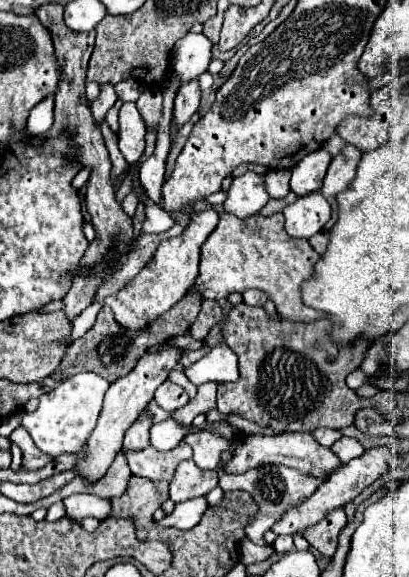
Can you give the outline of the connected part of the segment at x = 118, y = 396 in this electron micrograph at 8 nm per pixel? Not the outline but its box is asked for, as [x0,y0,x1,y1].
[74,345,182,483]

